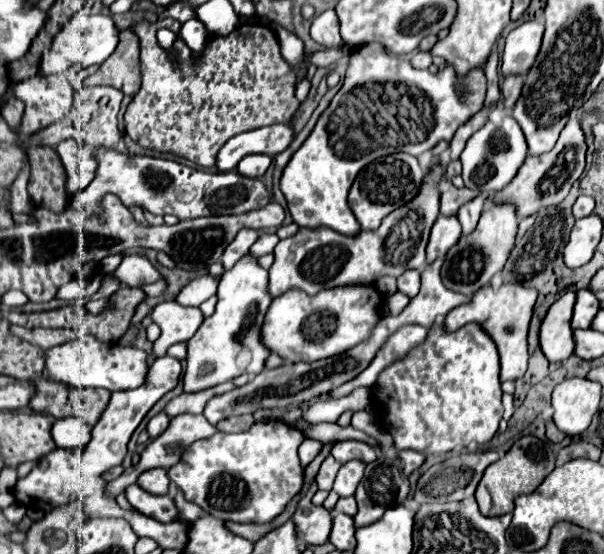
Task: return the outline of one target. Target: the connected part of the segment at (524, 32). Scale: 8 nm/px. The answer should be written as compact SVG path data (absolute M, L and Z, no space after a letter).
M526 21L512 29L506 37L506 47L502 55L502 75L522 75L526 77L536 55L540 51L544 33L542 21Z

